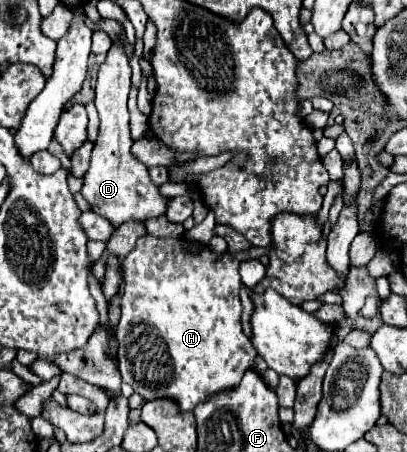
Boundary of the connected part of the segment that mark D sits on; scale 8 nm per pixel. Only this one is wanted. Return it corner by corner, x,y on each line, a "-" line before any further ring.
114,42
104,64
98,70
96,82
96,108
100,116
100,132
96,146
92,150
90,170
86,174
86,182
80,190
90,210
104,216
114,228
122,222
136,218
156,218
162,216
168,208
168,196
160,194
160,188
150,180
148,168
132,154
132,138
130,138
130,118
128,118
128,90
130,90
130,64
124,56
124,50

